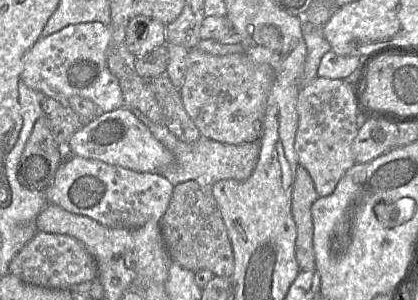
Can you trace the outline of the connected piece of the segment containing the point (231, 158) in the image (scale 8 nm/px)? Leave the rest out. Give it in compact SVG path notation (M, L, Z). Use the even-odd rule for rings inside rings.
M131 109L135 116L144 123L153 136L161 142L173 155L172 163L160 172L174 187L194 181L202 186L211 186L220 180L247 180L259 159L260 142L254 141L242 144L224 144L212 141L204 136L193 143L184 143L178 140L166 126L159 126L144 117L138 110Z

